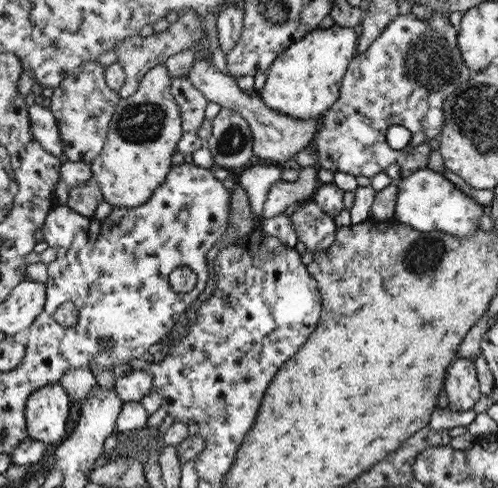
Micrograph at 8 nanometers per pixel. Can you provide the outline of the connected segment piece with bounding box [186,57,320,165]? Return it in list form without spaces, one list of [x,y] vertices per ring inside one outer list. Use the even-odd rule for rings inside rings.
[[[199,57],[196,62],[191,64],[186,77],[210,99],[210,102],[231,108],[242,115],[242,118],[248,122],[253,134],[253,154],[258,156],[258,158],[272,160],[272,162],[278,162],[278,164],[290,165],[293,164],[296,154],[300,150],[304,150],[306,146],[310,146],[310,142],[316,139],[320,120],[297,119],[293,116],[282,114],[277,109],[271,109],[256,92],[245,91],[242,93],[234,78],[217,71],[212,62],[203,57]]]

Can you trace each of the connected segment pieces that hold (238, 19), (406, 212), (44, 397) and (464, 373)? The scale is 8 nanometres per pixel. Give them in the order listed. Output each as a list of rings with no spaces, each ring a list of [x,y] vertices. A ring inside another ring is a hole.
[[[223,4],[216,18],[218,40],[224,53],[230,52],[243,31],[244,9],[235,4]]]
[[[425,167],[417,169],[408,177],[398,182],[396,196],[395,220],[410,225],[420,232],[448,232],[454,237],[472,237],[479,229],[482,206],[478,206],[471,197],[458,190],[452,182],[448,182],[443,174],[432,172]]]
[[[49,384],[29,396],[26,403],[29,438],[47,444],[62,441],[68,435],[70,411],[75,409],[65,388]]]
[[[458,357],[445,376],[445,390],[451,411],[468,411],[478,402],[480,390],[474,361]]]

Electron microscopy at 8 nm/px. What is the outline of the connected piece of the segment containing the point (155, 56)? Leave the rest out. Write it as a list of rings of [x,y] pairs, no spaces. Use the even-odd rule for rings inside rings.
[[[191,8],[179,12],[178,21],[170,24],[163,32],[154,32],[148,37],[128,36],[114,48],[114,52],[118,56],[116,62],[122,65],[125,72],[125,81],[119,94],[122,99],[132,96],[141,84],[143,76],[151,69],[158,65],[164,65],[172,56],[184,51],[190,46],[196,46],[198,42],[202,42],[202,24],[198,20],[200,13],[194,12]]]

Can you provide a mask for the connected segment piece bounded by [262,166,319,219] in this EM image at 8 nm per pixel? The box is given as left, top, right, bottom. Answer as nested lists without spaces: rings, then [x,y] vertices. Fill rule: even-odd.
[[[311,166],[300,168],[296,182],[278,181],[268,190],[266,201],[262,203],[264,219],[272,219],[285,213],[292,204],[304,204],[311,201],[317,190],[318,168]]]

